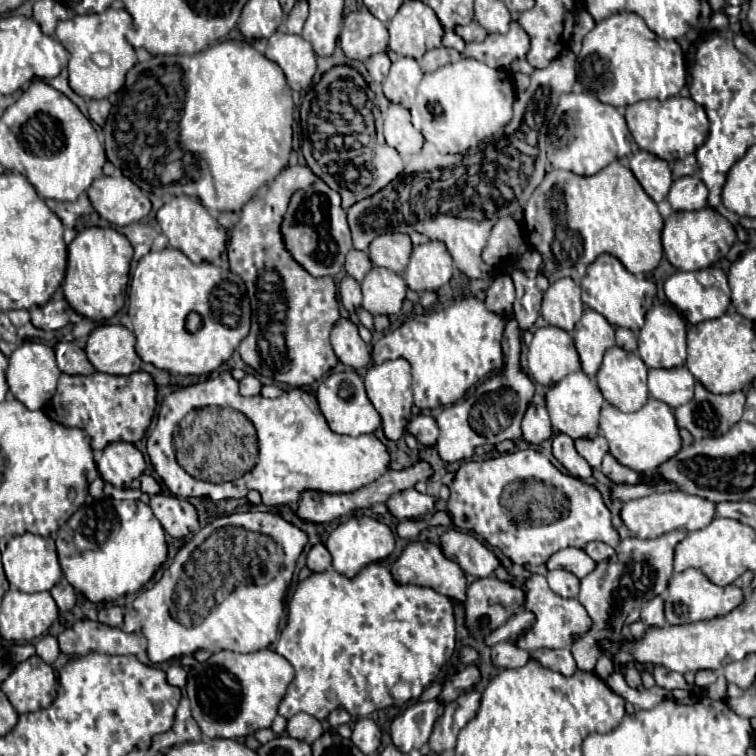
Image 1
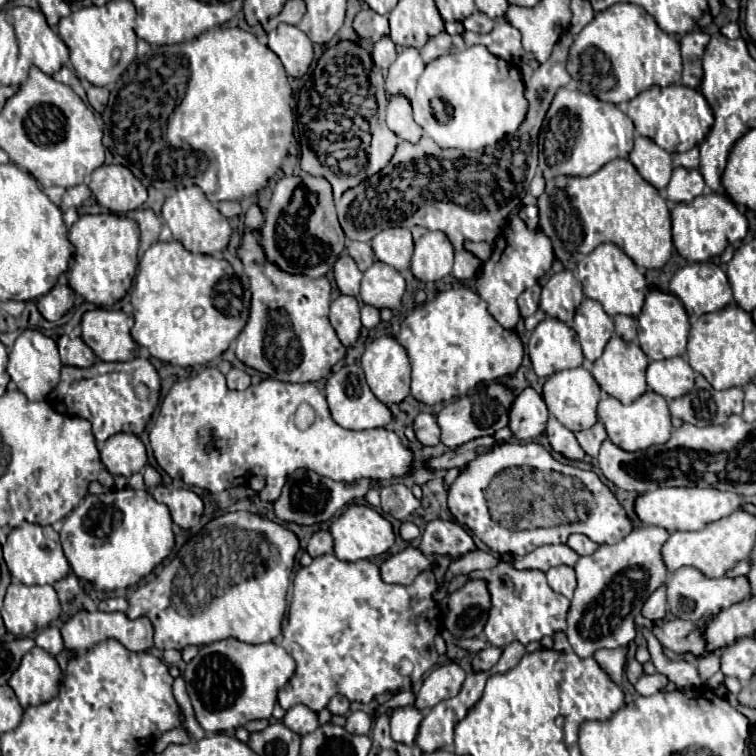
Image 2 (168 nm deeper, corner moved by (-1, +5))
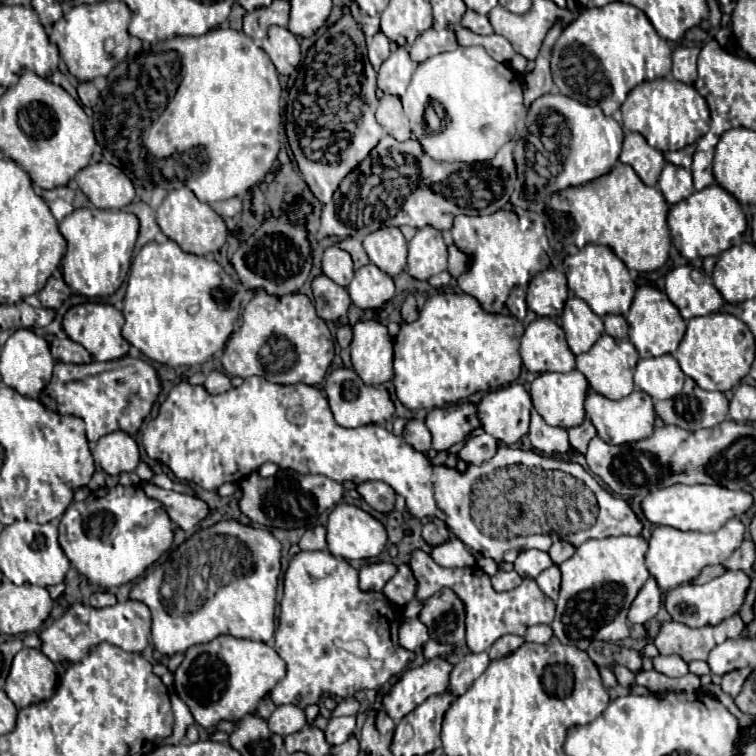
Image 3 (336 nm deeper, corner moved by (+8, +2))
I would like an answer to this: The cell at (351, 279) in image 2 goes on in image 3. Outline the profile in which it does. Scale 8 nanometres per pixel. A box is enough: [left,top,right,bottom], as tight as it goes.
[322,246,354,286]

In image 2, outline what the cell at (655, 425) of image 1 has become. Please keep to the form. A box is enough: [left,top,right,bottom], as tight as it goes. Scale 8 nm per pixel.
[597,391,673,451]

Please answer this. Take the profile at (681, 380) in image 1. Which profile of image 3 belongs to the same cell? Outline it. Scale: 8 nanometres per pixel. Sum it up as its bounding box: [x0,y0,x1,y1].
[634,354,686,400]

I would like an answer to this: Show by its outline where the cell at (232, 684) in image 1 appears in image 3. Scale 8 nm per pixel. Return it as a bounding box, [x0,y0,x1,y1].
[174,636,284,730]

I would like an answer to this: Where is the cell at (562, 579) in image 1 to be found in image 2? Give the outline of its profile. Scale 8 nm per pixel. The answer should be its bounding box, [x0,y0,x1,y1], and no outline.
[547,565,577,597]

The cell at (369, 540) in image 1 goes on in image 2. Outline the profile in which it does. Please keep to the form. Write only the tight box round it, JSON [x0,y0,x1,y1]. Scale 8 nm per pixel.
[331,505,395,561]

